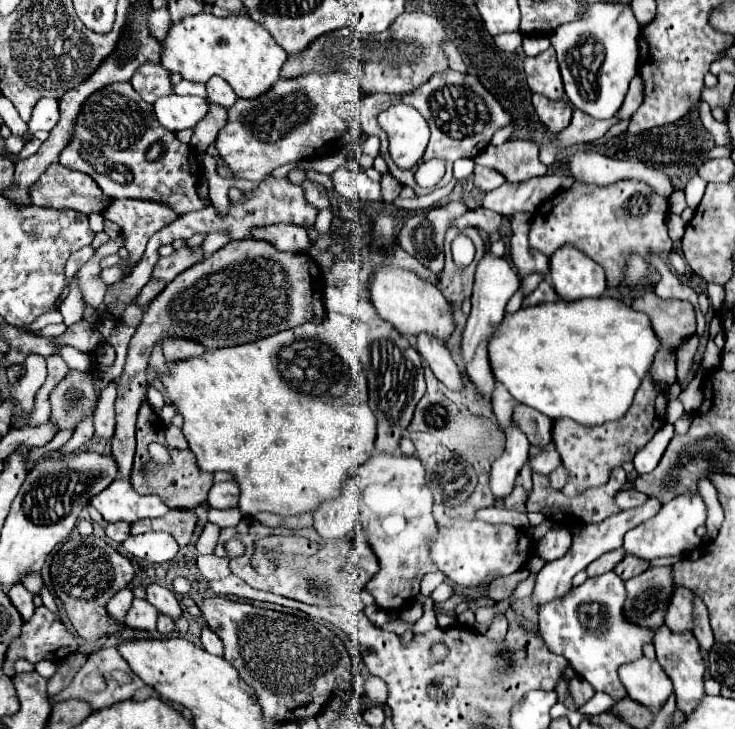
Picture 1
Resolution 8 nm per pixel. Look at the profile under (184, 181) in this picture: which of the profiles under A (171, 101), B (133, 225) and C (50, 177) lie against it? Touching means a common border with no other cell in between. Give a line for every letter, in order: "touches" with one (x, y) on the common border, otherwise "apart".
A: touches (160, 122)
B: touches (149, 200)
C: touches (88, 176)

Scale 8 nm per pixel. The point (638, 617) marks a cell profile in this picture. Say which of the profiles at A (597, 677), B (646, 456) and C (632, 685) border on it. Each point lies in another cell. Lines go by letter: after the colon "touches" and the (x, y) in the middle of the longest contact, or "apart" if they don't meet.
A: touches (625, 614)
B: apart
C: apart

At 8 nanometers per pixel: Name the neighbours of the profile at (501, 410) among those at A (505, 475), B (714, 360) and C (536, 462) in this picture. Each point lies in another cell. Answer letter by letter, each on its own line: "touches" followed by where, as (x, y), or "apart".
A: touches (508, 425)
B: apart
C: apart

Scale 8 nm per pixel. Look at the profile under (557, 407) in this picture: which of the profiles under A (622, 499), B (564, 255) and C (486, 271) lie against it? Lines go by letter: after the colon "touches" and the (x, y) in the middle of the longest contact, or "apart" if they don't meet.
A: apart
B: touches (582, 298)
C: touches (487, 348)

